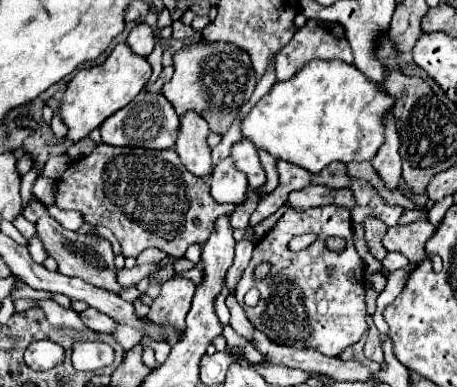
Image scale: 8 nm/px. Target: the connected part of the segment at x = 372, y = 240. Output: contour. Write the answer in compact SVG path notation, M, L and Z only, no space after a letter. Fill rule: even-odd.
M367 219L367 221L363 223L363 227L365 227L365 239L367 239L367 245L369 245L371 255L382 261L387 255L387 251L385 251L383 245L381 245L381 237L383 237L385 231L387 231L385 223L379 221L379 219Z

